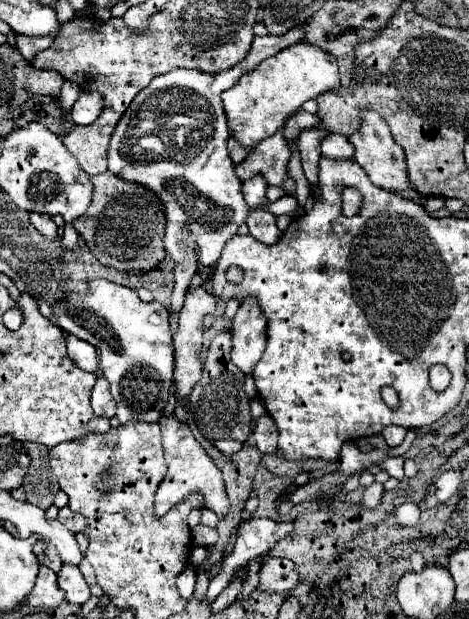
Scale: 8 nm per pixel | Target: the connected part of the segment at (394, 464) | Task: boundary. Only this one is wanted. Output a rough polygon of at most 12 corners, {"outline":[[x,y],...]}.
{"outline":[[387,458],[381,466],[403,480],[403,458]]}

